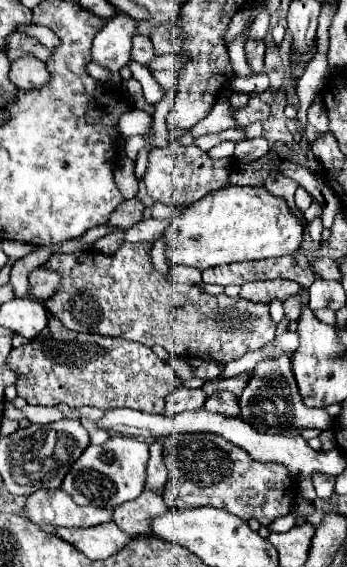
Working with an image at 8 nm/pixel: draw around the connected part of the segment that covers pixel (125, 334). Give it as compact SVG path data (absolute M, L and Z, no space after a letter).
M124 242L112 256L98 250L50 256L44 266L62 272L64 278L58 292L46 300L50 314L74 332L118 336L144 346L160 344L170 356L190 356L218 364L242 358L248 350L274 340L268 304L246 302L240 296L212 296L200 286L174 284L154 268L150 248L148 242Z

